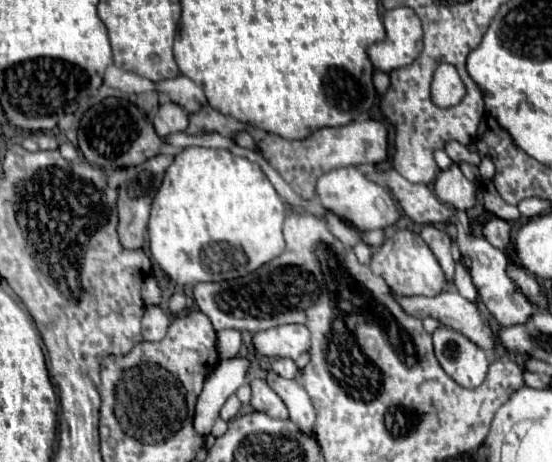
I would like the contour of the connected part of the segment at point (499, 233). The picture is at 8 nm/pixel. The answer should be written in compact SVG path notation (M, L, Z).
M489 217L485 223L483 223L483 237L493 243L493 247L505 251L505 257L511 255L513 251L513 241L511 241L511 223L505 221L505 219L499 219L499 217Z

